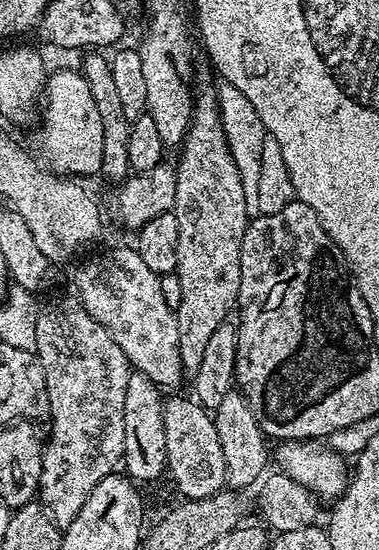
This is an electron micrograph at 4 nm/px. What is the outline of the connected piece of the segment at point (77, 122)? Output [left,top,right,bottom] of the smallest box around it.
[44,70,104,177]

